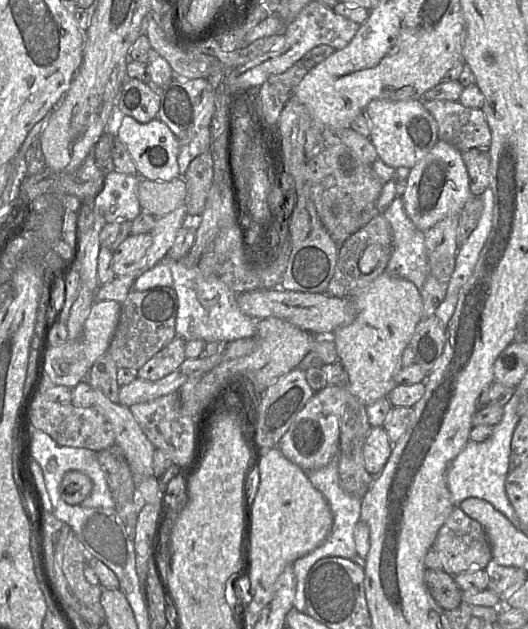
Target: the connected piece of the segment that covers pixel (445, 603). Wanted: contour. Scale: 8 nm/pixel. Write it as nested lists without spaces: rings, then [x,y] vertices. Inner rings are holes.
[[[427,569],[424,572],[427,588],[443,610],[452,611],[462,602],[462,591],[454,576],[441,569]]]

